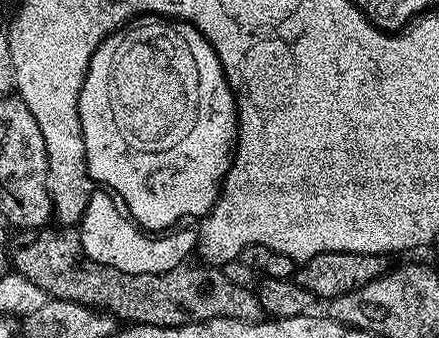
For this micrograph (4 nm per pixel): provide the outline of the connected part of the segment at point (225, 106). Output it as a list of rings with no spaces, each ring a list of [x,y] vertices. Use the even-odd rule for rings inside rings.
[[[142,17],[109,35],[92,57],[90,68],[84,77],[84,85],[80,89],[78,112],[86,146],[86,170],[91,180],[117,196],[126,215],[143,231],[162,233],[167,229],[177,228],[183,221],[192,221],[188,219],[198,221],[210,214],[214,202],[218,200],[226,172],[230,170],[238,134],[238,108],[234,102],[234,92],[226,82],[226,75],[222,72],[216,53],[210,47],[209,41],[196,28],[181,21],[171,21],[166,17]],[[136,95],[144,97],[140,99],[140,103],[162,101],[164,107],[164,103],[178,101],[176,107],[188,105],[194,111],[200,111],[198,113],[200,125],[196,125],[196,131],[192,131],[186,137],[180,151],[178,153],[174,151],[174,155],[178,157],[176,165],[174,161],[170,165],[170,159],[174,159],[172,153],[138,155],[124,147],[112,119],[114,115],[112,109],[120,109],[120,103],[124,103],[126,99],[130,101]],[[164,159],[168,161],[168,165],[158,169],[158,161],[164,163]]]

